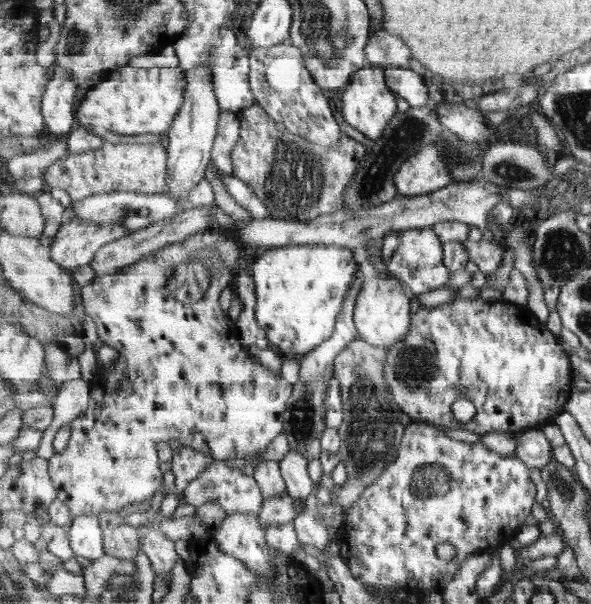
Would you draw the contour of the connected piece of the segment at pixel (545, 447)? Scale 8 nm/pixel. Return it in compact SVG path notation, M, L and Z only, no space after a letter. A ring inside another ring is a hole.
M540 428L517 433L516 441L516 456L529 467L535 467L539 471L550 463L554 456L555 449Z

